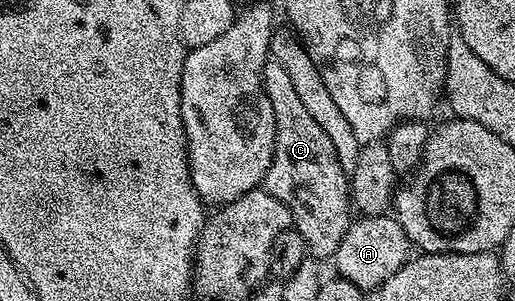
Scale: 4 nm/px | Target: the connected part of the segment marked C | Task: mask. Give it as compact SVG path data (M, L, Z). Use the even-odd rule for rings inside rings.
M268 61L263 70L263 88L275 114L275 155L261 184L262 190L277 197L295 217L306 213L310 199L315 202L319 215L341 210L343 202L346 204L349 199L349 176L341 169L329 137L325 137L321 125L313 121L309 109L305 109L305 101L297 97L289 73L285 73L279 63Z

